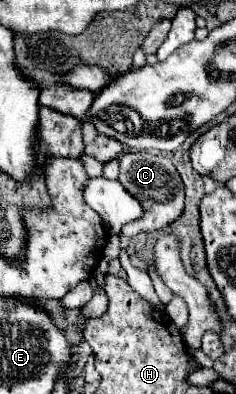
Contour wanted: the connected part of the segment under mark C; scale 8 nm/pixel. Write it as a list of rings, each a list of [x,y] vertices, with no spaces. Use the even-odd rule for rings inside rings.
[[[137,151],[137,153],[123,153],[119,157],[119,177],[117,181],[125,187],[127,193],[131,193],[143,207],[143,215],[137,221],[127,223],[121,233],[125,237],[133,237],[141,231],[153,231],[161,229],[167,223],[175,221],[183,213],[183,181],[167,157],[151,155],[147,151]]]

